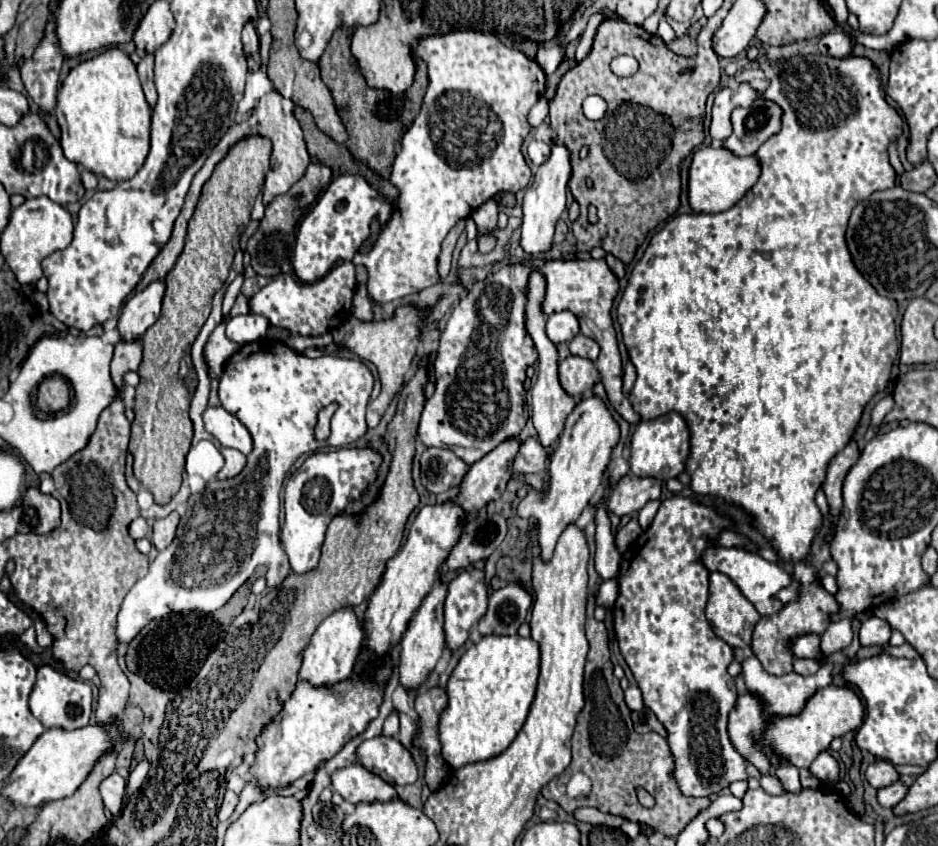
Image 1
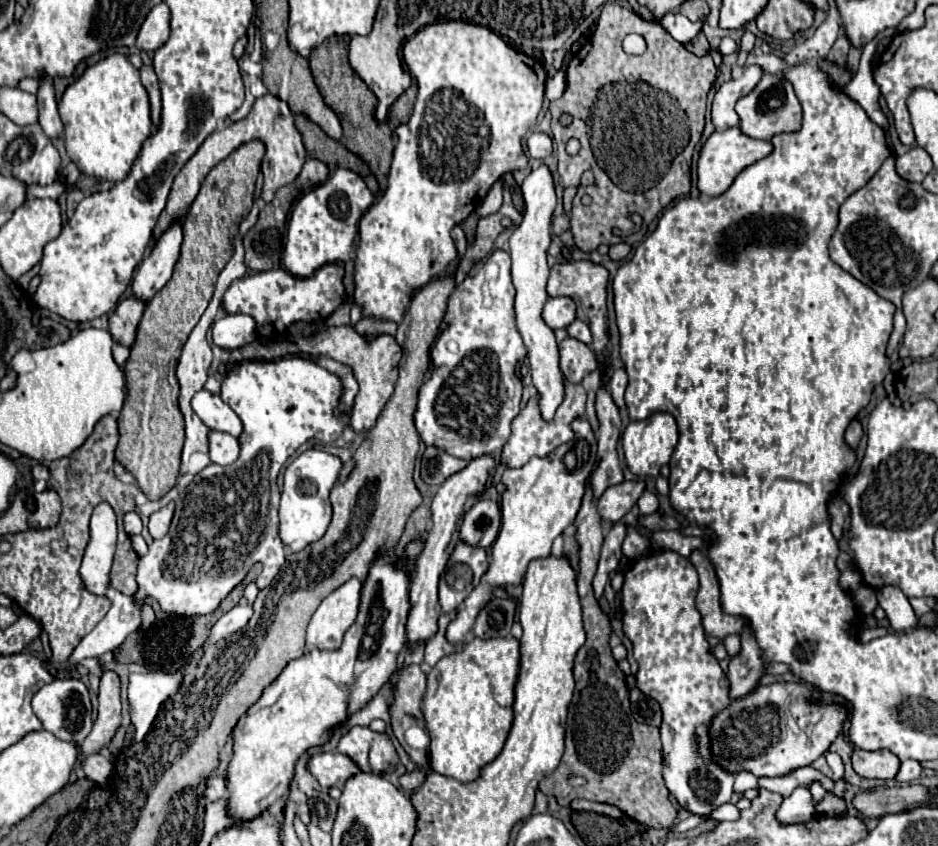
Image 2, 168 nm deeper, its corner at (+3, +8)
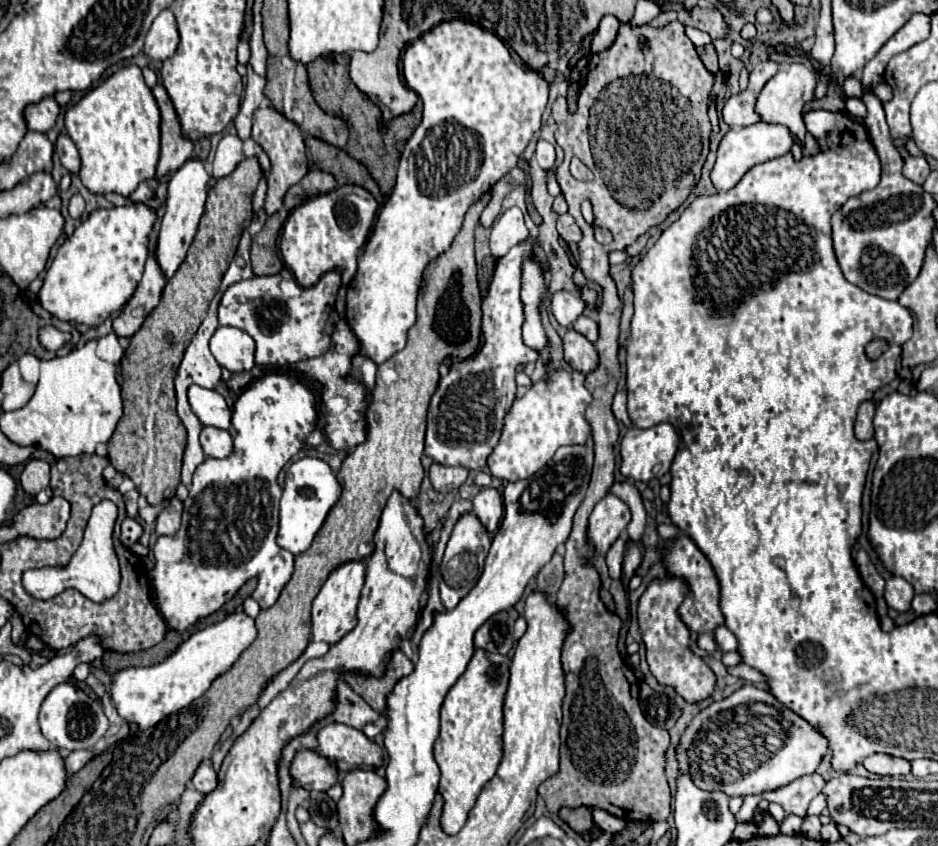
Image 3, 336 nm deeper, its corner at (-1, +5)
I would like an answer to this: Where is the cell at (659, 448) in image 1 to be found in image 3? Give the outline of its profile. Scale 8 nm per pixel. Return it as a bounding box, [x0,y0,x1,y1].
[620,424,678,482]

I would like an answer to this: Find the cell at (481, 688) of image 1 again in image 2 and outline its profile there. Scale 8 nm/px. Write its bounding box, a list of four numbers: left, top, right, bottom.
[424,639,520,781]

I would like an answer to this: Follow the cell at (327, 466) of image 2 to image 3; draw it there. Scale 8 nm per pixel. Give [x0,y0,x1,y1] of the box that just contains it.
[278,458,340,554]

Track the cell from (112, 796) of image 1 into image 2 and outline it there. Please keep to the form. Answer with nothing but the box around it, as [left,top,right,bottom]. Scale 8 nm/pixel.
[84,753,114,785]

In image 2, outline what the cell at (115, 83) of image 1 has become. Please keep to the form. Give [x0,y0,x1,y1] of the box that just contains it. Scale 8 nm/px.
[58,53,150,183]

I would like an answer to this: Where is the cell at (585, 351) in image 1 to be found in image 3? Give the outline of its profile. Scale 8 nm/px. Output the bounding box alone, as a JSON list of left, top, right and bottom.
[572,314,598,342]

